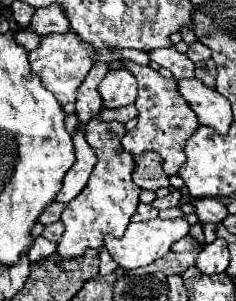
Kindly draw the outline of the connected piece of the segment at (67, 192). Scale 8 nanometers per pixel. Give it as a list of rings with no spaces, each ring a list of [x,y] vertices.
[[[75,130],[71,134],[73,144],[75,144],[75,164],[71,166],[71,170],[67,172],[61,190],[55,196],[55,202],[63,202],[69,204],[87,184],[89,180],[89,172],[93,172],[93,164],[97,162],[97,156],[93,156],[93,150],[89,148],[89,144],[83,140],[81,130]]]

